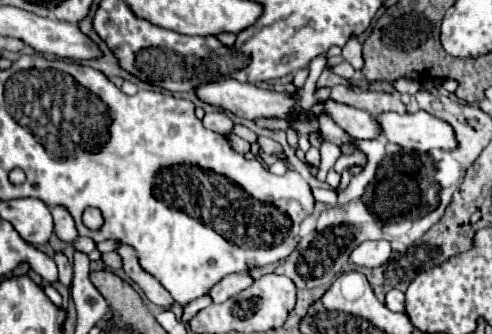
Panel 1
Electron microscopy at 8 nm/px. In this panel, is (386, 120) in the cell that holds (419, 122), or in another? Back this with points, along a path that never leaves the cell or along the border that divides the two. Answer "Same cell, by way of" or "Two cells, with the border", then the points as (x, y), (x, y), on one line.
Same cell, by way of (402, 121)

